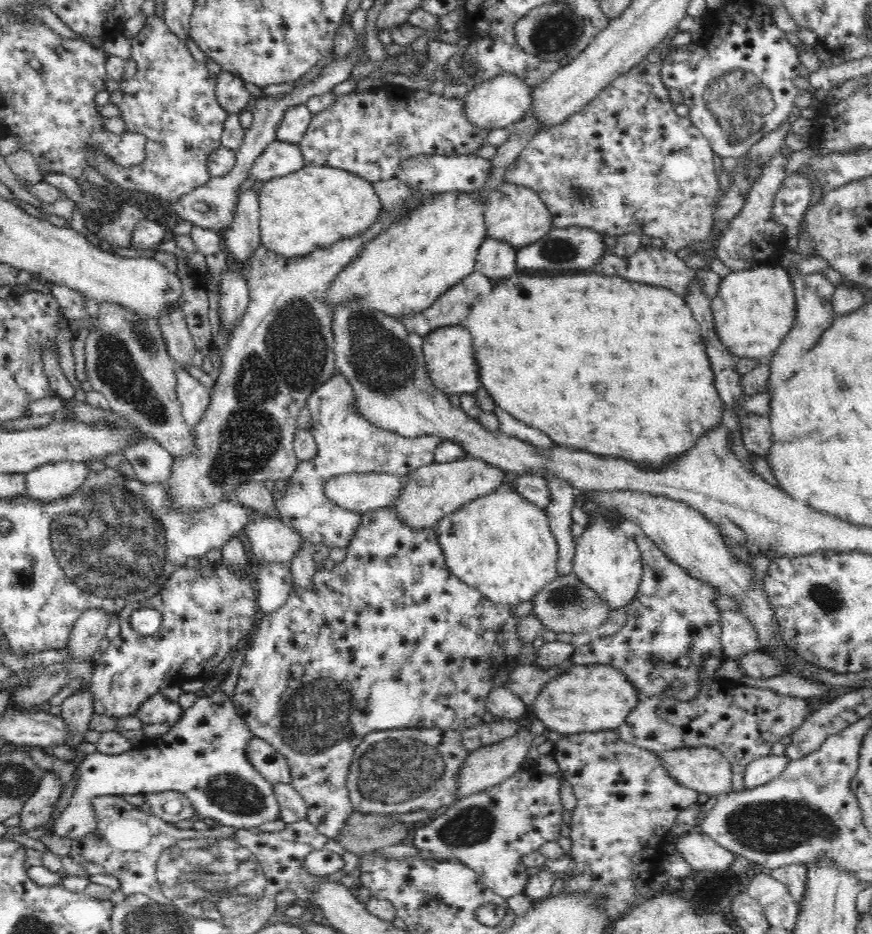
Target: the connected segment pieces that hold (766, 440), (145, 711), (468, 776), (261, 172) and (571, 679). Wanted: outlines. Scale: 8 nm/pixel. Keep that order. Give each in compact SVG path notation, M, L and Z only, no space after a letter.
M750 414L740 419L744 447L751 456L767 461L774 447L771 421L768 417Z
M161 692L154 694L139 710L137 715L142 717L142 724L158 723L175 725L184 714L184 708L168 700Z
M520 728L517 735L494 741L492 744L480 745L470 751L459 764L459 771L455 778L455 800L462 800L474 794L482 794L488 788L498 786L520 770L525 762L528 751L532 750L535 734L530 728Z
M278 140L271 142L247 170L247 180L266 182L277 176L286 176L304 167L299 145Z
M610 665L573 666L557 674L541 689L532 702L532 714L548 728L563 735L614 730L640 698L626 677Z

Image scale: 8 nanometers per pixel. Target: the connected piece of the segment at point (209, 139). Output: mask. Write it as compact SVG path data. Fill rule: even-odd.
M158 14L148 16L146 25L131 41L131 58L136 62L138 71L134 79L119 83L119 90L111 94L109 102L119 108L125 130L145 136L146 158L136 167L119 168L111 160L97 156L99 152L90 152L90 163L108 182L128 191L155 196L161 204L171 204L211 179L207 160L209 154L221 146L220 137L229 113L218 104L215 94L219 76L210 72L205 63L192 57L188 47L169 29L164 17Z

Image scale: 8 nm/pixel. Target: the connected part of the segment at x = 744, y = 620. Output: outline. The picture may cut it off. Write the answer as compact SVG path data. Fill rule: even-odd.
M722 612L722 646L724 657L738 659L750 652L763 651L762 639L750 617L741 612Z

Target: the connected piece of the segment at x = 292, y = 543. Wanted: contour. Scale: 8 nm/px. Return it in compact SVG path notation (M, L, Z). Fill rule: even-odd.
M260 518L244 530L259 562L292 564L297 553L305 550L305 538L278 520Z

